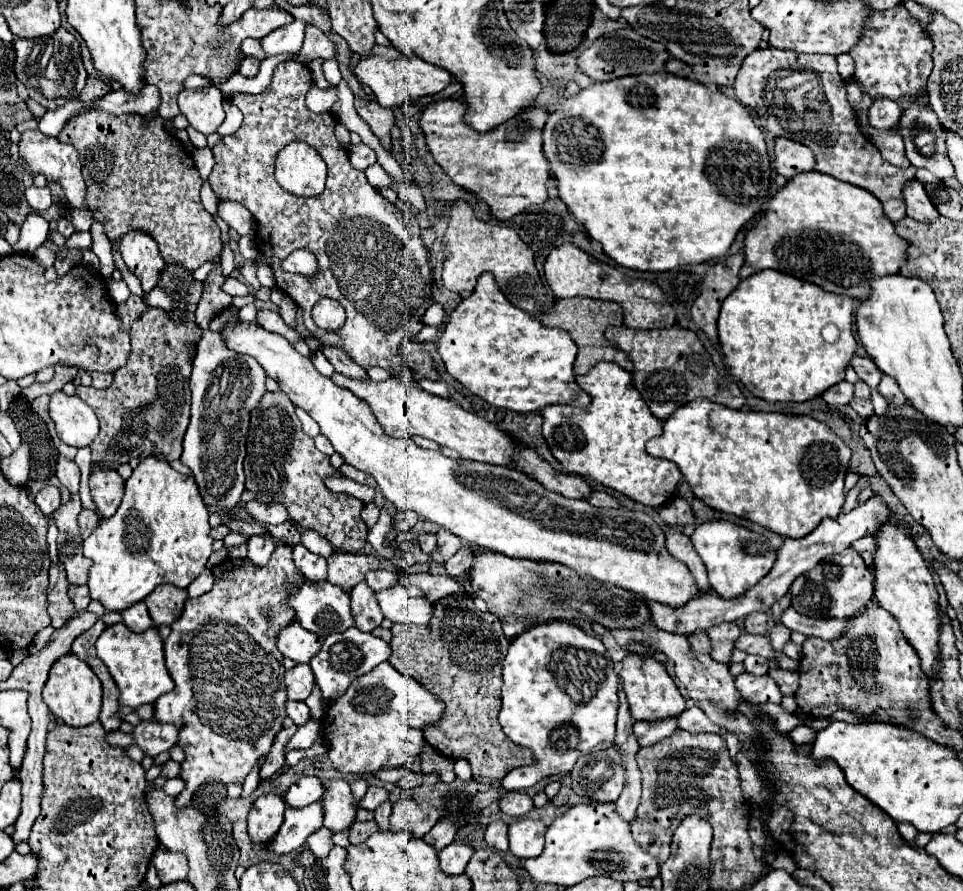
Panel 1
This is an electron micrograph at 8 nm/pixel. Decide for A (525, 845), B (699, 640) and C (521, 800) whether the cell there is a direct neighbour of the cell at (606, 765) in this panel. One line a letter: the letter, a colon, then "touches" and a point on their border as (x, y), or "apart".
A: apart
B: apart
C: apart

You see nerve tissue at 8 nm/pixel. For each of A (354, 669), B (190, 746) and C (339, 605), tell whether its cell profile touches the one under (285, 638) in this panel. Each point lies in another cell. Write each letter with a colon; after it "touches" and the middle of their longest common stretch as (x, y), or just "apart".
A: touches (318, 652)
B: touches (276, 638)
C: touches (308, 630)

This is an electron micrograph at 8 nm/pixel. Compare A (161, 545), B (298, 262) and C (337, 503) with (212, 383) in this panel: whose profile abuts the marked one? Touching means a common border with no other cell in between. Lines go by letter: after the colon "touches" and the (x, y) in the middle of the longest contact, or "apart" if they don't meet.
A: touches (199, 493)
B: apart
C: touches (245, 439)

